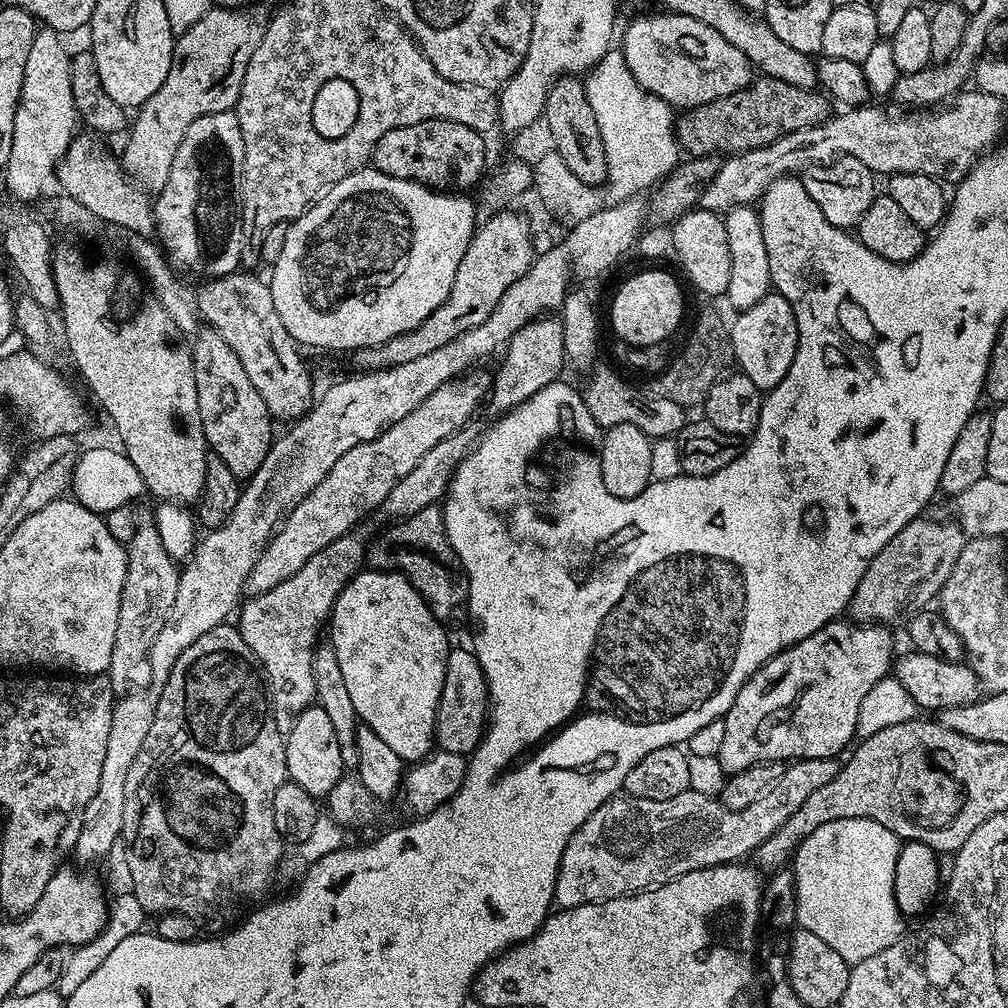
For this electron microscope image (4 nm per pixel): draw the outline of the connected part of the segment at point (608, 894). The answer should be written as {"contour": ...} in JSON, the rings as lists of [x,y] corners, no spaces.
{"contour":[[[831,756],[814,758],[813,760],[797,760],[789,763],[785,767],[784,773],[769,786],[768,791],[763,792],[750,806],[746,806],[746,810],[738,810],[737,812],[725,808],[715,795],[698,794],[691,790],[665,800],[647,800],[646,798],[634,798],[627,794],[617,794],[602,806],[598,806],[598,810],[594,810],[594,814],[590,814],[590,818],[586,818],[586,822],[582,822],[582,826],[578,826],[578,830],[570,838],[570,842],[566,842],[566,850],[562,850],[562,862],[558,866],[558,874],[556,875],[555,903],[561,909],[577,908],[583,904],[601,904],[603,900],[613,900],[619,896],[630,896],[633,892],[647,892],[649,888],[654,888],[658,884],[664,884],[667,880],[673,880],[687,872],[702,870],[703,868],[713,868],[716,864],[730,864],[743,861],[745,858],[751,857],[755,853],[756,848],[774,830],[778,830],[778,826],[782,826],[782,822],[786,822],[786,818],[790,818],[790,814],[794,814],[794,810],[798,810],[798,806],[802,806],[802,802],[806,802],[806,798],[810,798],[810,794],[814,794],[814,790],[819,790],[822,786],[826,786],[826,782],[831,782],[834,779],[834,774],[840,772],[840,766],[841,761]]]}

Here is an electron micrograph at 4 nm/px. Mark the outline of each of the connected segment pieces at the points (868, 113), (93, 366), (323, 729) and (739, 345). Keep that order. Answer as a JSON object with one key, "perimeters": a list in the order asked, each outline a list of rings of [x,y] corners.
{"perimeters":[[[[961,91],[943,106],[908,110],[905,116],[871,106],[849,107],[842,111],[841,116],[833,114],[820,124],[780,136],[772,144],[729,155],[721,163],[718,174],[714,174],[712,181],[704,185],[699,207],[708,212],[727,214],[731,208],[759,201],[768,183],[777,176],[792,174],[797,171],[795,168],[804,170],[813,162],[827,162],[843,155],[858,158],[858,162],[862,162],[873,174],[884,178],[905,172],[932,176],[939,182],[959,182],[989,147],[987,144],[1000,124],[1002,104],[1001,97],[992,93],[968,91]]],[[[62,246],[56,248],[52,253],[52,277],[56,283],[56,294],[58,297],[58,312],[64,315],[64,336],[68,339],[68,352],[72,355],[74,363],[80,367],[80,376],[88,383],[90,391],[96,395],[96,400],[102,407],[108,411],[108,416],[112,419],[112,424],[116,427],[116,432],[120,435],[122,451],[128,456],[130,462],[137,467],[138,474],[142,476],[142,482],[145,483],[147,491],[157,496],[157,501],[167,502],[170,504],[178,504],[181,506],[192,506],[200,499],[200,492],[203,489],[203,480],[206,478],[207,458],[210,455],[209,449],[206,447],[204,431],[202,430],[202,418],[198,410],[198,392],[194,386],[194,374],[192,373],[192,354],[187,347],[180,345],[181,337],[175,325],[168,315],[168,309],[160,300],[156,299],[154,303],[146,308],[146,312],[142,312],[132,324],[120,324],[120,330],[112,330],[116,328],[116,324],[110,324],[106,320],[106,312],[108,312],[108,300],[110,300],[110,292],[112,292],[112,274],[108,270],[102,270],[95,262],[89,263],[88,268],[80,268],[78,262],[70,257],[71,247]]],[[[309,706],[294,722],[294,726],[286,733],[284,741],[286,750],[286,766],[288,780],[302,786],[306,794],[317,798],[328,798],[340,780],[345,779],[346,766],[342,762],[342,754],[338,750],[338,734],[334,734],[334,725],[319,706]]],[[[772,290],[766,298],[762,298],[762,302],[754,302],[754,306],[735,318],[736,321],[731,321],[730,333],[739,371],[747,375],[758,389],[775,388],[778,382],[782,382],[786,370],[790,370],[798,342],[798,326],[790,302],[779,292]]]]}

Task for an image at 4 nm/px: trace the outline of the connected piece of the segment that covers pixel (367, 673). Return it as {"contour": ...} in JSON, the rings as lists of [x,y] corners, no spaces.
{"contour":[[[361,570],[353,576],[350,584],[344,586],[344,589],[338,594],[336,604],[332,607],[330,617],[332,636],[330,636],[330,643],[334,646],[334,650],[338,654],[338,666],[342,666],[342,678],[346,682],[346,691],[350,693],[350,702],[354,702],[354,710],[356,711],[359,723],[365,728],[374,730],[374,734],[378,734],[378,738],[382,738],[387,745],[393,748],[394,754],[398,754],[400,761],[417,762],[428,756],[434,748],[436,738],[436,707],[440,701],[442,686],[444,685],[444,671],[446,670],[446,662],[448,661],[450,643],[448,644],[448,636],[444,633],[446,631],[445,625],[436,619],[436,616],[430,610],[430,606],[420,597],[420,592],[408,581],[408,577],[399,570],[387,571],[367,572],[367,570]]]}

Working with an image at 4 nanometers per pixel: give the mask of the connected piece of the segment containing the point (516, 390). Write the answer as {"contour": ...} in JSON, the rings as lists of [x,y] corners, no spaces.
{"contour":[[[560,318],[544,319],[531,320],[508,339],[506,351],[503,353],[504,361],[501,362],[500,369],[495,369],[490,395],[486,400],[486,408],[488,404],[489,410],[496,412],[495,414],[503,414],[519,406],[523,400],[528,400],[542,386],[561,375],[560,367],[565,367],[566,364],[564,322]]]}

